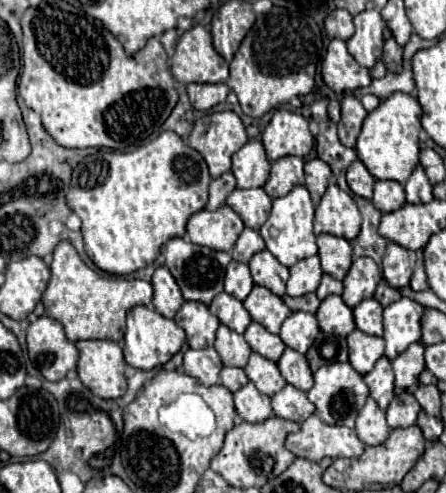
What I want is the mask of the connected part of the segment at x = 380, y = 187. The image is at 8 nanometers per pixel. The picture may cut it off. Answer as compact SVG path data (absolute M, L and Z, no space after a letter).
M377 181L375 183L373 205L383 213L397 211L401 205L405 205L403 185L397 183L397 181Z

